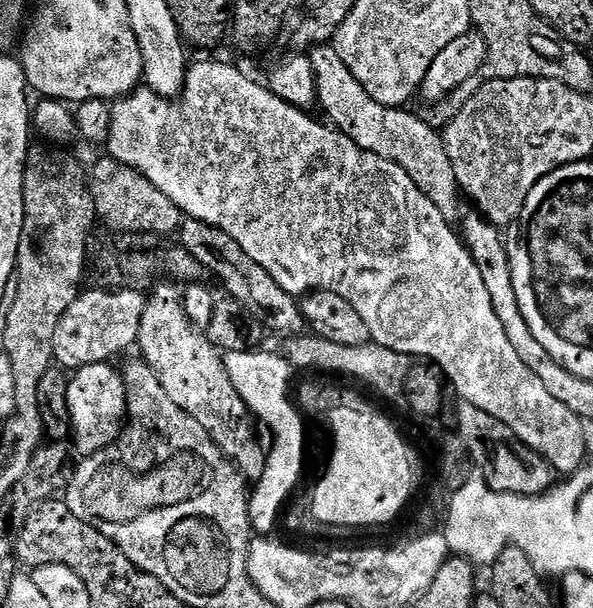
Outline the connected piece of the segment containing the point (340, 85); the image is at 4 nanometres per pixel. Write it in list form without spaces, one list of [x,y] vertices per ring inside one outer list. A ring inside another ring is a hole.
[[[317,45],[312,48],[310,58],[316,78],[316,97],[319,106],[324,106],[324,111],[328,114],[327,122],[340,134],[350,137],[350,141],[354,141],[354,145],[358,145],[358,149],[366,149],[366,153],[374,153],[378,157],[406,169],[410,181],[414,181],[414,185],[418,185],[418,189],[422,189],[422,193],[426,193],[426,197],[430,197],[430,201],[434,201],[434,205],[438,205],[438,213],[442,213],[442,217],[446,217],[449,221],[459,220],[462,215],[462,210],[460,211],[462,192],[454,177],[454,165],[450,165],[450,157],[446,157],[443,134],[437,128],[426,125],[426,121],[419,114],[411,115],[404,107],[387,107],[374,101],[374,97],[370,97],[370,93],[366,93],[366,89],[362,89],[362,85],[356,80],[354,73],[350,73],[350,69],[346,69],[346,61],[342,61],[342,57],[338,57],[335,46]]]

